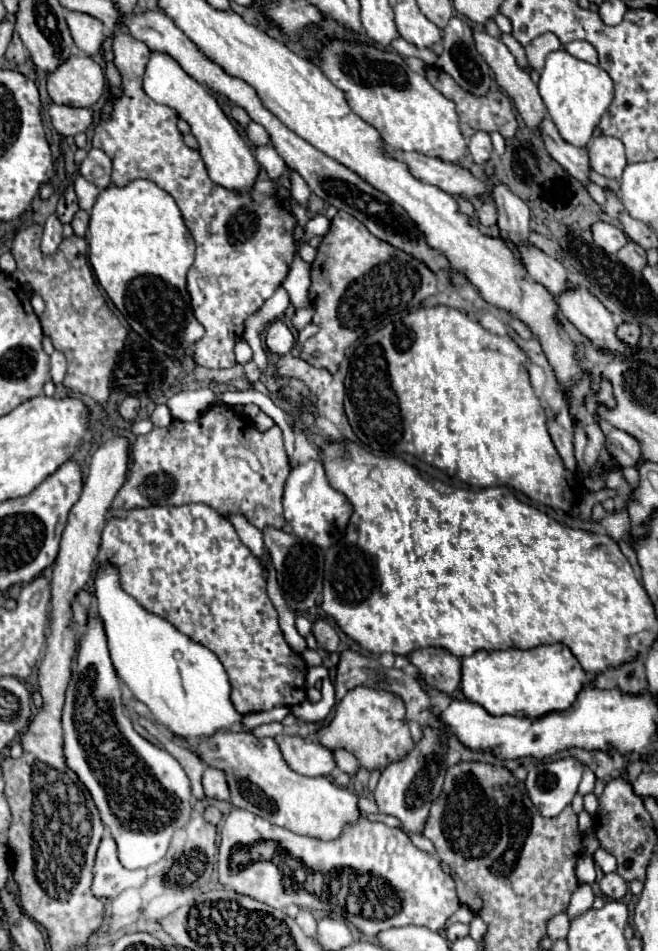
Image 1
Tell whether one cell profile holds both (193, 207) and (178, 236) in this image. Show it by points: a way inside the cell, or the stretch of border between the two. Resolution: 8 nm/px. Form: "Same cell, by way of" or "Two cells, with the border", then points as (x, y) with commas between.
Two cells, with the border (146, 180), (151, 180), (156, 186), (165, 190), (174, 198), (184, 219), (184, 224), (194, 239), (195, 260), (187, 273), (188, 290)

